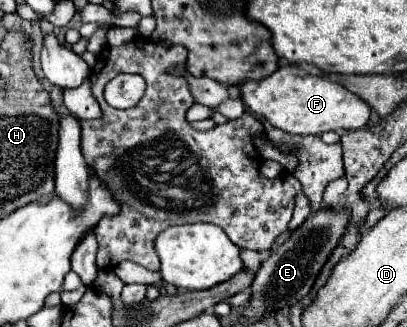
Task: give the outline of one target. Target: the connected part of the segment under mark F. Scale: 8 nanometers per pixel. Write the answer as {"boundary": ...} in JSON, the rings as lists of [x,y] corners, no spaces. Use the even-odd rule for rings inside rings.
{"boundary":[[[284,65],[274,71],[270,77],[260,81],[244,81],[240,85],[244,105],[256,113],[266,117],[274,127],[292,133],[292,135],[322,135],[326,131],[346,133],[364,129],[370,121],[372,109],[366,101],[346,91],[342,85],[332,83],[326,77],[308,75],[296,65]]]}

